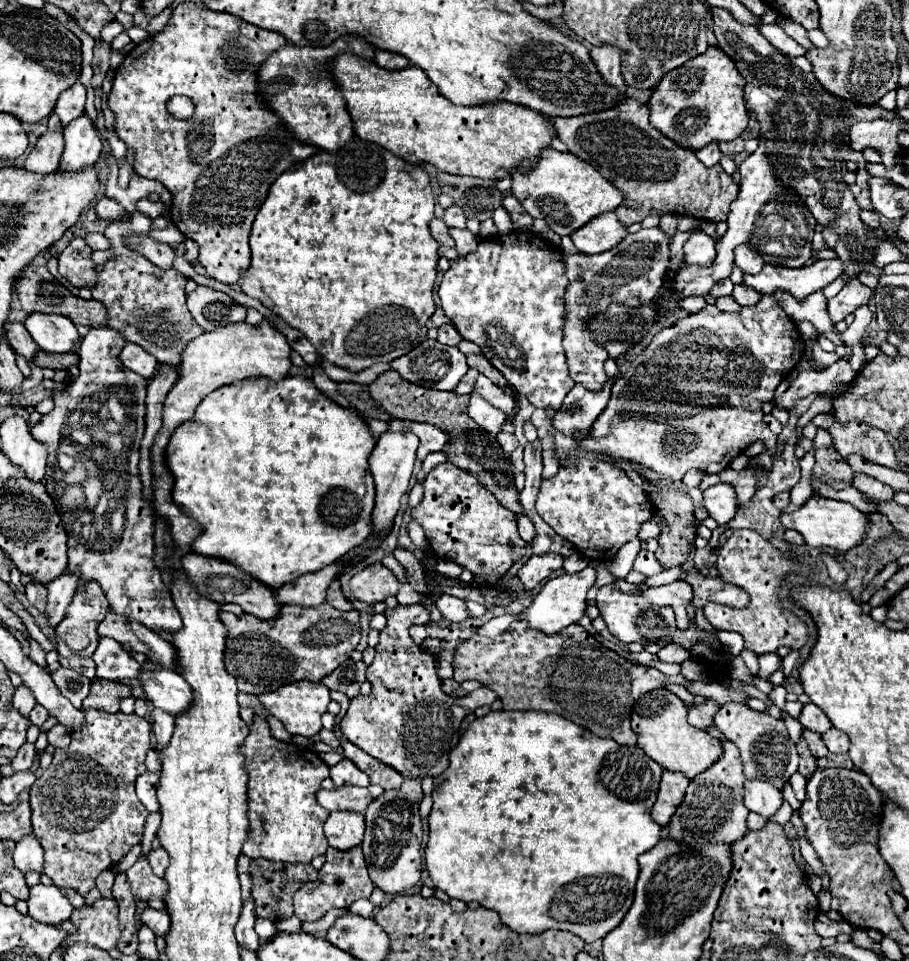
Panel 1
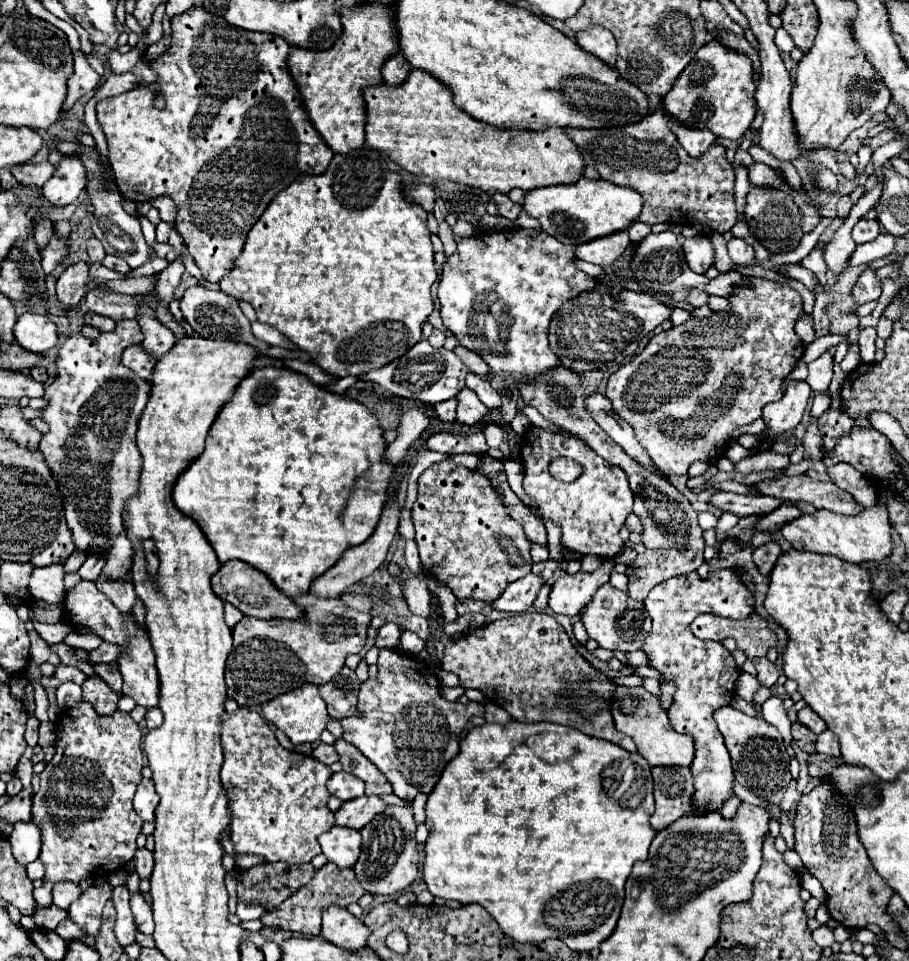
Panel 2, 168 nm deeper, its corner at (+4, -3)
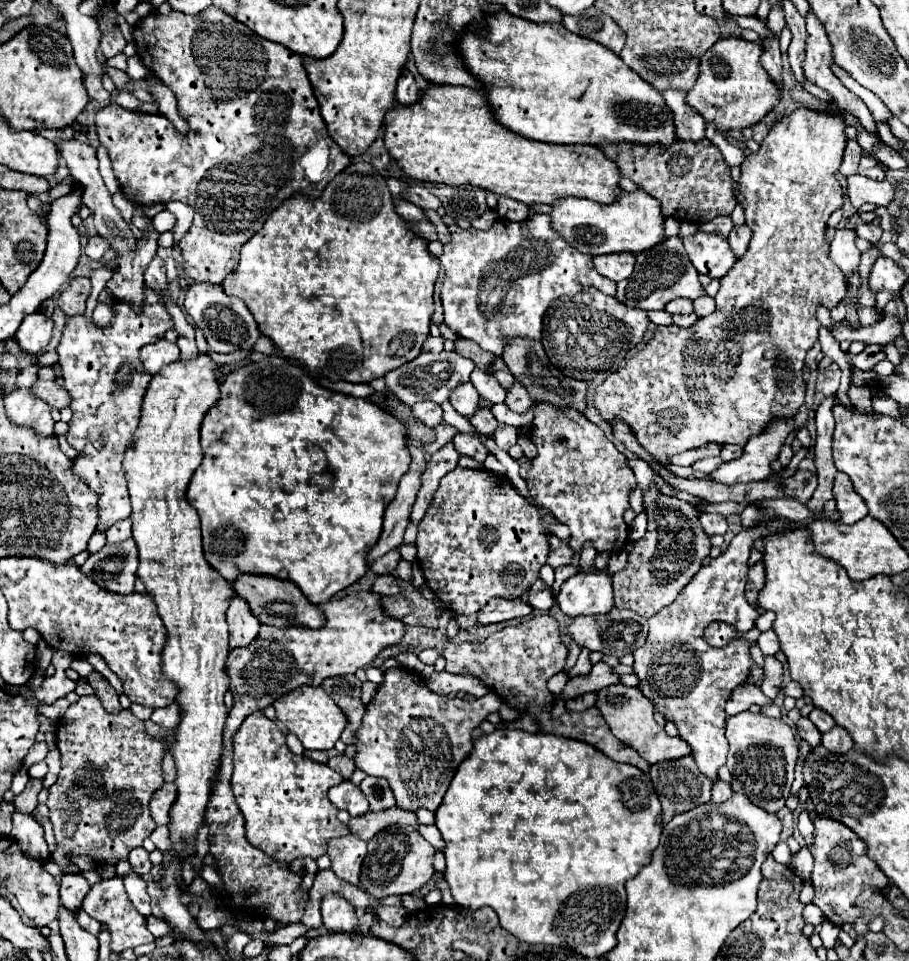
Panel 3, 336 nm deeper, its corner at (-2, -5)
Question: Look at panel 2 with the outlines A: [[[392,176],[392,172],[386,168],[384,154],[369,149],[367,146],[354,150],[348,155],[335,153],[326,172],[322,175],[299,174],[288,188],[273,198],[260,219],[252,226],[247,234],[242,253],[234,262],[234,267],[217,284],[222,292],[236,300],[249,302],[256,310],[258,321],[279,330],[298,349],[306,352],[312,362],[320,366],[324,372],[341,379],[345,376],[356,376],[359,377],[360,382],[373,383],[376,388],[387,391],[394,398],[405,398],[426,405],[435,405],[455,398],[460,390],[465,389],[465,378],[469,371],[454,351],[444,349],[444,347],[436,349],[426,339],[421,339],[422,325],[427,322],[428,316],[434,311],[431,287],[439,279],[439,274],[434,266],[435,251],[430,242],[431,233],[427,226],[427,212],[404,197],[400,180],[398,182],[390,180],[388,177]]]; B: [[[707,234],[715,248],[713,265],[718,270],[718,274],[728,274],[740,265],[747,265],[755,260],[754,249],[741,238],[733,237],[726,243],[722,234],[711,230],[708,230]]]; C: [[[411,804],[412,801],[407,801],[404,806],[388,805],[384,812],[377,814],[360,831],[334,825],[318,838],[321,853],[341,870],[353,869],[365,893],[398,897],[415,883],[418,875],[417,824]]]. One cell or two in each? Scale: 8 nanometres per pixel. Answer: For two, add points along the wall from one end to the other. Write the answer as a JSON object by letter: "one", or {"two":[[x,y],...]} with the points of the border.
{"A":{"two":[[421,339],[398,358],[381,367],[367,371],[359,377]]},"B":{"two":[[727,243],[727,253],[740,264]]},"C":{"two":[[360,831],[360,852],[352,866],[353,868]]}}

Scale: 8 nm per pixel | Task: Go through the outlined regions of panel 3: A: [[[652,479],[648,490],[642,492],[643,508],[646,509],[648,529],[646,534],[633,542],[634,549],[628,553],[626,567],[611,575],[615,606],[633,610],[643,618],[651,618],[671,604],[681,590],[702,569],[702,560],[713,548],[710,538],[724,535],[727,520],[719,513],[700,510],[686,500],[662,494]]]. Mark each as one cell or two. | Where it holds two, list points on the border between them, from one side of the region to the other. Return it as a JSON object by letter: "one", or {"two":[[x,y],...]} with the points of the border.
{"A":{"two":[[700,510],[698,513],[699,522],[710,536]]}}

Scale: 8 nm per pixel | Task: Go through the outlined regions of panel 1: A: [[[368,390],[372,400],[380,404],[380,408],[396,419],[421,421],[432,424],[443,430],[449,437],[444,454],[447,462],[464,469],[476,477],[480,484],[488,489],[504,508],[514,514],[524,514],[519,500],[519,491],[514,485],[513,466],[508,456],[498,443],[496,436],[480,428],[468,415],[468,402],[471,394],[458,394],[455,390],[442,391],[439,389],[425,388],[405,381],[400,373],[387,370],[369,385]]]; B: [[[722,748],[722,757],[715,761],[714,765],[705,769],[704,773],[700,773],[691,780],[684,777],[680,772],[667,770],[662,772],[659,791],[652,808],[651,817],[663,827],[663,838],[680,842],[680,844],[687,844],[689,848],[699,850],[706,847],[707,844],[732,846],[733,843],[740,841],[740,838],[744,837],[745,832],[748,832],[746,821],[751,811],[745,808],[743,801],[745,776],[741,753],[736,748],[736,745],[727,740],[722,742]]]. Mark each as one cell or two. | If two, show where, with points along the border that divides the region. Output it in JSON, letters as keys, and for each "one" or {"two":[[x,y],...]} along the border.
{"A":"one","B":{"two":[[690,780],[685,789],[683,799],[664,827]]}}

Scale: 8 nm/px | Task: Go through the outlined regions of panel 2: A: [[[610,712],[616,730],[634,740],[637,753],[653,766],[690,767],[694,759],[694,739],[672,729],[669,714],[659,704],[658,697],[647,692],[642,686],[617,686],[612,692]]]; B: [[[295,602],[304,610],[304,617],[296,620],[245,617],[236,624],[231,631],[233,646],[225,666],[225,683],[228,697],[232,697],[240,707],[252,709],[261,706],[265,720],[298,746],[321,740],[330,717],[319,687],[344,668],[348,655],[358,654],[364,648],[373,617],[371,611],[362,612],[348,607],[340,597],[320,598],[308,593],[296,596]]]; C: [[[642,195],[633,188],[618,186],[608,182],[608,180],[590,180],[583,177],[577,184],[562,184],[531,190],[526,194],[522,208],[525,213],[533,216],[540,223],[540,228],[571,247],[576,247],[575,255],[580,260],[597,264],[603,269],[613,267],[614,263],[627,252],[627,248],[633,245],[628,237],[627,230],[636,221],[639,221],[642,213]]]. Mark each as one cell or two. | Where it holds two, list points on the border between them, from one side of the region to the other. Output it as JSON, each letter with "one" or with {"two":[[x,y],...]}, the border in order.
{"A":"one","B":{"two":[[318,687],[313,683],[305,683],[302,686],[273,697],[261,707]]},"C":{"two":[[626,231],[616,231],[609,235],[603,235],[585,243],[580,243],[576,247]]}}

